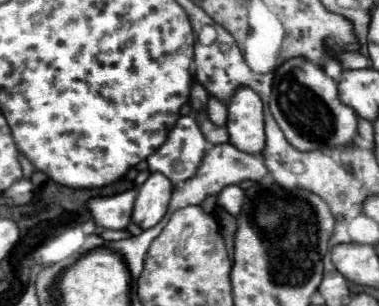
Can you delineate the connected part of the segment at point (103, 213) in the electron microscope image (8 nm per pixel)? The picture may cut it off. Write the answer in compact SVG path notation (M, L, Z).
M129 189L111 197L91 197L85 203L85 207L91 213L95 225L101 225L107 229L125 229L131 221L135 195L137 191Z

